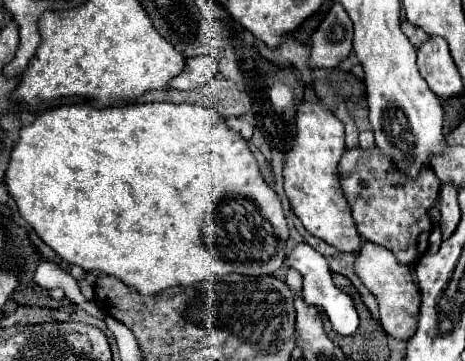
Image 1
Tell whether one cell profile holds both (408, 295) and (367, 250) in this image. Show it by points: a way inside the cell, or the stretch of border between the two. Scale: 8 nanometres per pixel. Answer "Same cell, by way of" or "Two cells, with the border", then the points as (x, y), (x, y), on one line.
Same cell, by way of (410, 292), (399, 289)

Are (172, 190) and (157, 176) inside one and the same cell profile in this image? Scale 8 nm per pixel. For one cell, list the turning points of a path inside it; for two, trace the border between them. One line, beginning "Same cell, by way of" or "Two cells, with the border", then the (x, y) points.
Same cell, by way of (162, 186)

